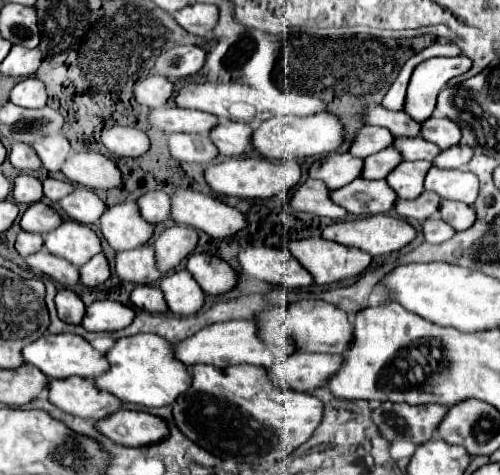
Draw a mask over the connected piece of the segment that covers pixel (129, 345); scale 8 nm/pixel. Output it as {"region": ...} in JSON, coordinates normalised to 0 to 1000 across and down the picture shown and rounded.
{"region":[[[270,703],[234,716],[230,733],[214,741],[214,758],[222,775],[206,792],[190,796],[190,808],[250,846],[282,851],[294,859],[338,855],[350,846],[350,838],[358,838],[358,829],[374,825],[386,800],[378,775],[350,754],[342,720],[326,716],[314,703]]]}

